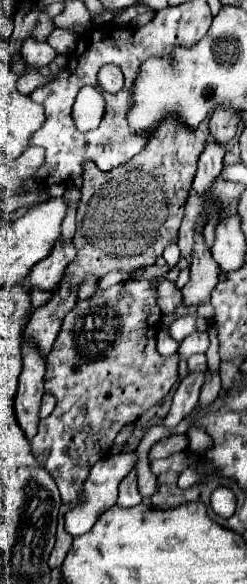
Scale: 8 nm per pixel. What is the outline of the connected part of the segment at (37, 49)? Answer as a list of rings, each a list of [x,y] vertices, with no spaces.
[[[27,38],[27,40],[23,42],[21,56],[23,56],[23,60],[25,60],[27,64],[35,64],[35,66],[43,68],[43,66],[47,66],[47,64],[57,56],[57,52],[55,52],[47,42],[37,44],[37,40]]]

